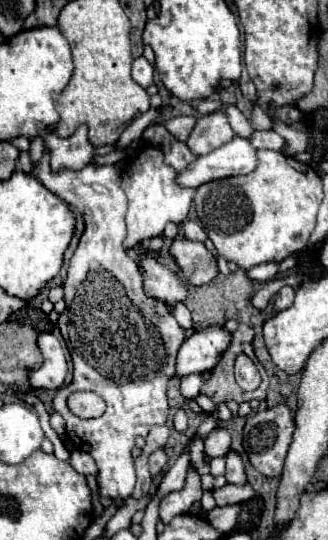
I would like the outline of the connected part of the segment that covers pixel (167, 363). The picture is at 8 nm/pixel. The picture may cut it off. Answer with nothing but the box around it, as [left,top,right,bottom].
[32,151,184,499]

